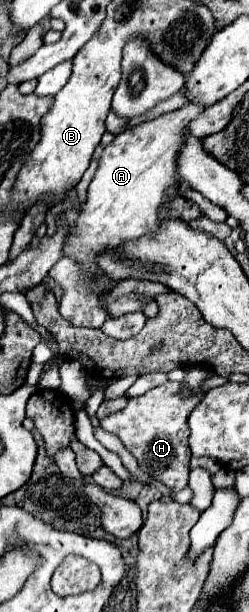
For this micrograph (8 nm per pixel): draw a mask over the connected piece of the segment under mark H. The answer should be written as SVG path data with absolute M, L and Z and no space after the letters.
M164 382L142 396L130 398L124 410L100 420L100 426L106 432L112 432L122 440L144 472L170 488L170 496L176 496L188 486L188 462L192 456L188 450L188 416L202 398L200 392L180 390L184 390L180 382Z

